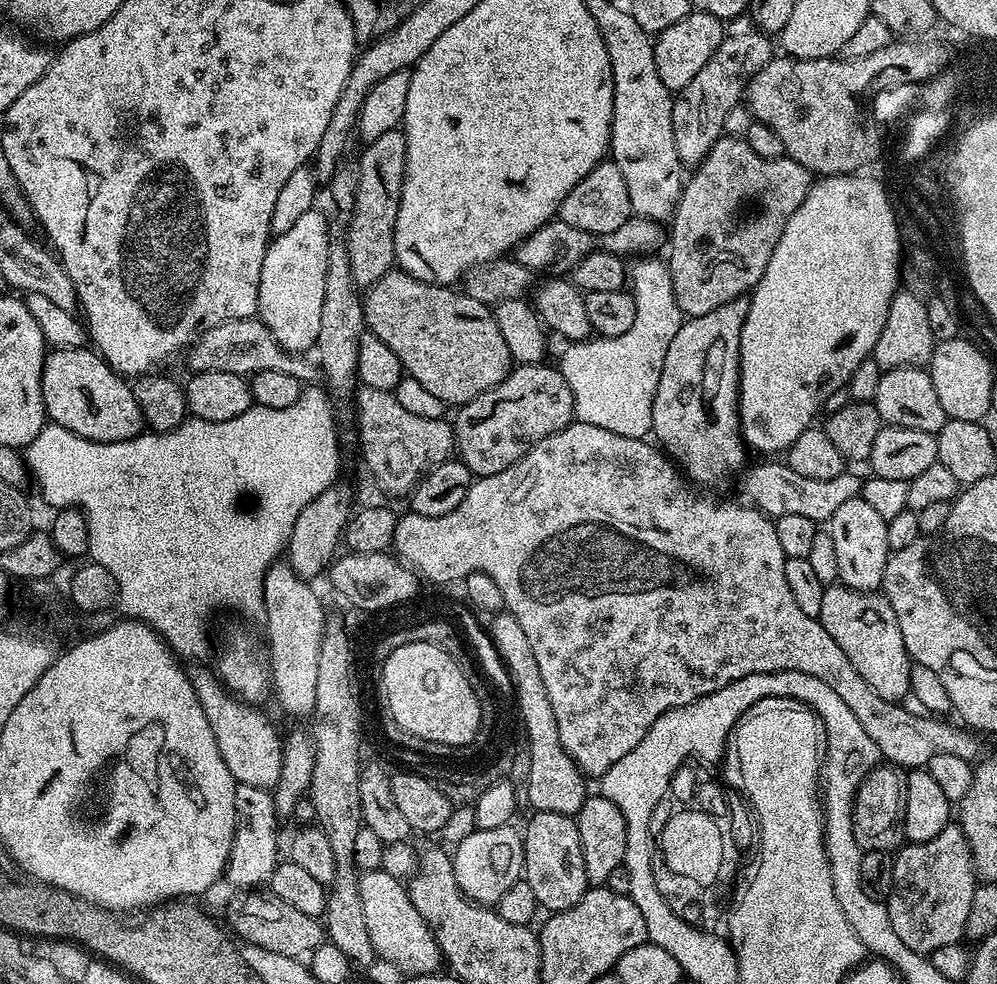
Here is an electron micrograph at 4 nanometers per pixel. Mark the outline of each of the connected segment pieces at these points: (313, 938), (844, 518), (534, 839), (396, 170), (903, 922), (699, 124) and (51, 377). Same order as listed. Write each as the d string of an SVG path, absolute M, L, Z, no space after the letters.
M252 890L241 900L236 900L232 904L232 926L243 937L243 941L262 946L266 950L274 950L274 954L286 954L287 956L295 956L304 958L311 954L319 944L325 943L326 929L317 917L310 914L301 914L300 911L294 910L294 906L286 906L286 902L282 902L277 896L265 894L259 896L259 891Z
M860 495L850 498L850 502L842 502L842 506L834 510L832 517L826 521L826 531L830 538L834 538L839 583L859 592L874 592L883 585L890 555L886 542L887 529L887 520L882 518L882 514L876 513Z
M536 812L522 833L524 842L524 870L522 879L534 890L540 908L551 914L570 910L589 890L586 862L578 838L578 826L573 817L553 812Z
M400 128L382 134L382 138L367 141L364 153L360 156L360 168L356 178L356 206L350 213L352 222L346 228L346 243L354 270L354 282L358 286L371 286L382 278L382 274L393 271L396 264L394 250L394 222L398 222L398 206L402 198L402 186L406 174L406 138Z
M950 822L930 842L905 843L895 853L894 886L886 901L890 922L910 950L931 954L942 946L959 944L966 936L970 902L978 883L968 838L959 823Z
M751 15L735 16L725 23L724 37L718 50L714 50L714 54L710 54L710 62L706 62L706 66L702 66L702 70L698 70L698 74L694 74L692 81L681 92L675 93L672 101L674 146L678 150L681 165L695 166L699 164L705 154L712 149L714 142L718 142L724 135L726 114L730 114L730 110L734 110L734 106L745 99L747 86L754 78L754 74L758 74L758 70L762 70L762 66L766 66L774 58L772 44L768 40L771 40L769 33L762 31L752 21Z
M91 347L52 348L44 357L42 370L42 402L47 419L74 434L94 442L122 442L140 435L146 425L132 393L132 384L113 370L103 356Z

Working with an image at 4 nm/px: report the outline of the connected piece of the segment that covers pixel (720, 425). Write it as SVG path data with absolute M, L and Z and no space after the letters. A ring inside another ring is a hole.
M740 296L726 302L726 306L718 306L718 310L710 310L710 314L685 319L678 334L674 334L674 342L670 342L670 350L666 350L666 362L662 362L662 378L658 378L652 407L651 435L657 436L659 447L693 481L708 484L727 468L739 469L745 463L738 389L740 339L748 301L748 296Z

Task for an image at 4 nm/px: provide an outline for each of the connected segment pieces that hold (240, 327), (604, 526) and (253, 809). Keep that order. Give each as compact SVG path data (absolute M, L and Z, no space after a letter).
M259 318L250 320L227 320L206 330L191 347L188 364L193 373L222 370L248 378L262 370L278 370L281 374L294 374L301 382L312 382L318 376L318 368L304 354L287 352L270 334L270 330Z
M576 420L560 432L542 438L521 460L514 462L506 470L498 474L481 476L473 479L470 490L466 490L466 498L462 498L458 510L450 510L450 514L442 514L438 518L426 518L422 514L409 511L408 516L401 515L396 522L392 548L395 555L417 577L433 580L436 584L448 584L451 580L463 581L464 577L481 572L498 585L502 590L504 608L522 622L522 630L534 649L534 659L538 661L538 671L542 673L542 683L546 685L546 694L550 698L550 707L554 710L554 722L558 722L558 738L568 757L580 767L580 771L588 778L599 778L619 762L626 758L642 738L658 722L662 714L671 708L686 706L706 694L714 694L722 690L722 686L730 686L730 682L738 682L738 678L746 678L746 674L770 674L771 672L801 672L811 674L821 682L826 682L846 707L858 718L862 730L870 734L874 746L878 746L881 757L889 765L901 770L922 768L928 765L930 758L938 754L954 754L957 758L966 758L970 762L977 759L976 751L980 744L975 740L967 727L955 728L944 718L931 714L918 717L904 708L903 703L881 698L854 670L850 658L842 654L838 642L826 634L817 617L806 614L798 606L794 594L790 594L790 585L786 583L785 557L782 546L778 542L778 530L775 523L755 506L747 503L723 504L712 501L691 488L693 485L682 475L681 469L655 443L647 444L644 438L630 438L622 434L614 434L610 430L602 430L602 426L590 426L586 422Z
M236 785L236 833L232 849L228 855L228 866L226 869L226 880L238 887L240 890L252 890L271 877L276 869L278 857L276 857L276 807L272 796L263 788Z

